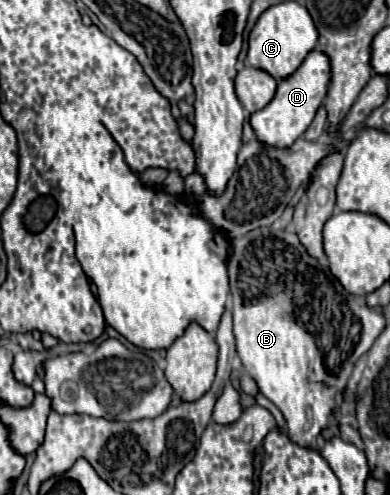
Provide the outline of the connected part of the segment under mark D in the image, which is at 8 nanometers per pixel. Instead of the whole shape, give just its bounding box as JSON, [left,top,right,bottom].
[251,50,331,148]

